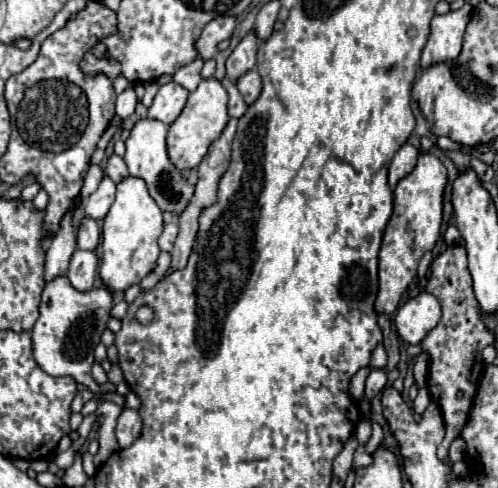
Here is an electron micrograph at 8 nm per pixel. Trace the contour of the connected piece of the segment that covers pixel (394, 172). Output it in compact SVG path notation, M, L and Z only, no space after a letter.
M404 143L396 151L396 155L394 155L392 163L390 163L390 169L388 169L388 183L390 183L390 187L396 187L396 183L402 177L406 177L416 167L418 155L420 155L420 151L416 147L412 147L410 143Z

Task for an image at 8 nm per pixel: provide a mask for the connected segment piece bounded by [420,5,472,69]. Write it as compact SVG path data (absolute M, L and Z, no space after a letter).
M464 5L458 11L448 11L444 15L434 15L432 29L428 43L422 51L420 67L426 69L434 63L454 61L460 55L462 49L462 35L466 29L466 23L470 21L472 5Z

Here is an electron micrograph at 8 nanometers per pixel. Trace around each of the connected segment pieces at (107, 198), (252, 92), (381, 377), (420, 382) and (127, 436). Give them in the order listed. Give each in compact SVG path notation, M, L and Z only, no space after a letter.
M104 177L98 185L98 189L88 197L84 209L86 209L86 215L100 221L106 217L112 201L114 201L114 193L116 193L116 185L110 177Z
M252 69L252 71L244 73L242 77L238 77L236 85L238 85L238 91L242 93L246 105L252 105L258 99L260 91L262 91L262 81L260 81L260 75L258 75L256 69Z
M374 369L368 379L366 379L366 387L364 387L364 399L374 399L386 385L386 371L384 369Z
M420 353L414 363L414 379L418 387L426 387L426 371L428 371L428 355Z
M124 409L122 415L118 417L118 425L116 425L116 439L120 449L132 445L136 441L136 437L140 437L142 431L142 421L138 411L134 409Z

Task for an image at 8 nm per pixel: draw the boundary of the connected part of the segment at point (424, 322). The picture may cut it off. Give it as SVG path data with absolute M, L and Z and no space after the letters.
M418 293L396 313L396 331L402 341L418 345L440 321L440 303L430 293Z

